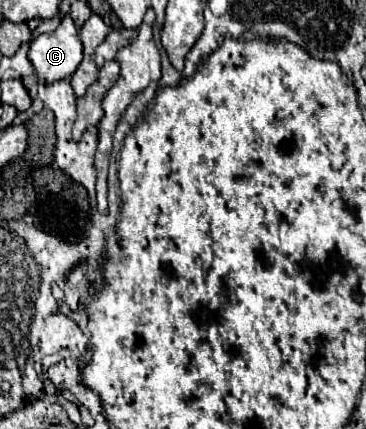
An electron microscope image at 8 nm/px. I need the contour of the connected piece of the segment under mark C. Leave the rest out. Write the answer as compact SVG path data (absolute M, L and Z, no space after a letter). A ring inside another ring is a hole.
M64 17L56 31L44 33L44 35L36 37L30 43L28 59L34 65L38 83L56 83L56 79L68 79L68 77L72 77L72 73L76 71L76 67L82 61L82 43L78 39L78 31L76 31L76 25L72 23L72 19Z

